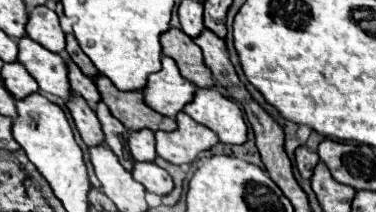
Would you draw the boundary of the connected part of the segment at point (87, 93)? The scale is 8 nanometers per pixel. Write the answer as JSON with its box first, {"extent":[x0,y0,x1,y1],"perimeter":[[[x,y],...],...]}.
{"extent":[66,58,100,106],"perimeter":[[[70,58],[66,60],[66,64],[68,64],[68,80],[70,80],[72,88],[74,88],[78,94],[82,94],[90,106],[94,106],[94,104],[100,100],[100,94],[98,94],[94,82],[92,82],[86,74],[82,74],[82,70],[80,70]]]}

